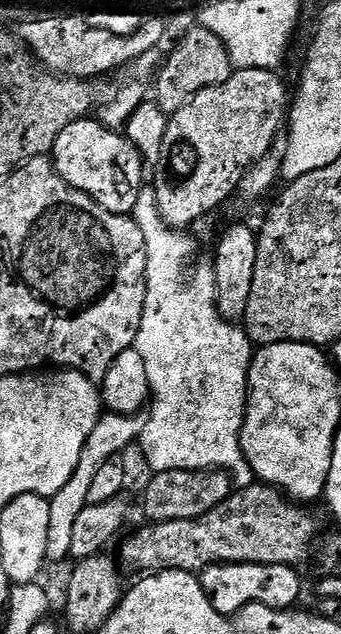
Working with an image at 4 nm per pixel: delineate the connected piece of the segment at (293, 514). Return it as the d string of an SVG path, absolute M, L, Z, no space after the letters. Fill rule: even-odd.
M254 483L246 489L237 489L219 507L207 511L207 515L195 519L178 521L159 521L145 523L138 533L133 533L121 545L119 561L126 570L134 569L137 575L160 573L163 569L187 571L194 575L212 565L292 565L300 566L300 561L310 560L318 540L317 521L308 513L304 504L290 499L280 489L264 484Z

